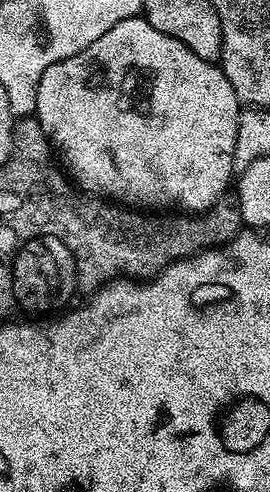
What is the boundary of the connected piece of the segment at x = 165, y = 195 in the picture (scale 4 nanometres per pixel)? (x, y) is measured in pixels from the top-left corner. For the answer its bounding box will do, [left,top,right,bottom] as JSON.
[34,16,240,212]

